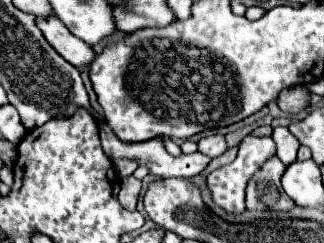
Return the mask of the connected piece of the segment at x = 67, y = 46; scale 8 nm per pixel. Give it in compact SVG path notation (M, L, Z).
M56 16L36 18L36 22L38 22L38 28L44 32L46 40L72 66L76 66L76 68L88 66L96 58L94 48L88 46L88 44L84 44L84 40L76 38L72 32L68 32L68 28L64 28L64 24Z

